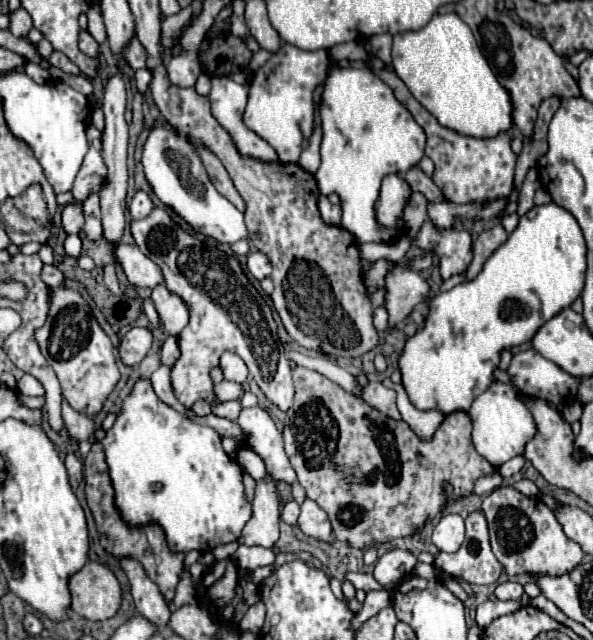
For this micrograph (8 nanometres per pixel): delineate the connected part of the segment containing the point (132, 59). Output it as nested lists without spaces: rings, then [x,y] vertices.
[[[133,36],[131,42],[125,46],[125,50],[123,50],[123,58],[125,58],[125,62],[127,62],[133,70],[145,68],[145,60],[147,60],[147,56],[145,56],[145,48],[141,48],[141,42],[139,42],[135,36]]]

